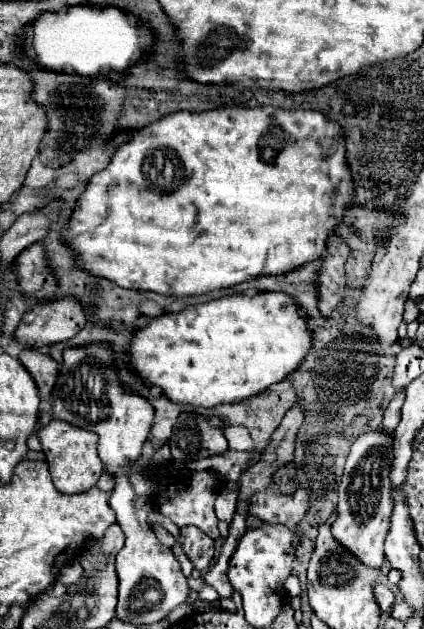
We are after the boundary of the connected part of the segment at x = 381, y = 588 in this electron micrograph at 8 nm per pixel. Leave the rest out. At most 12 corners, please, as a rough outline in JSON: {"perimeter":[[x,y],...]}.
{"perimeter":[[382,583],[374,585],[374,597],[382,611],[390,611],[394,593]]}

